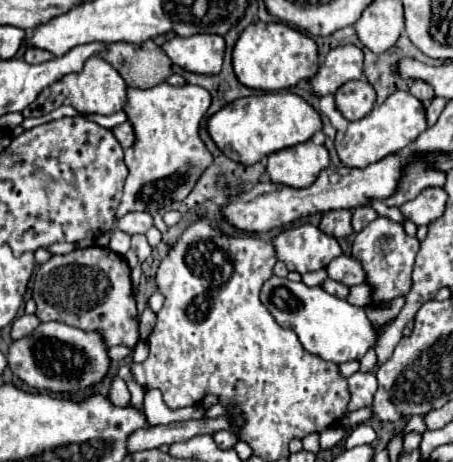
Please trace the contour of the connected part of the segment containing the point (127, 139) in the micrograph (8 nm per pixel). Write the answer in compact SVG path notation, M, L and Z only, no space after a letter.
M125 121L123 125L117 125L117 127L113 129L113 135L117 137L117 141L121 143L121 147L123 147L123 149L131 147L131 145L133 145L133 141L135 141L135 133L133 133L133 127L131 127L131 123L129 123L129 121Z

